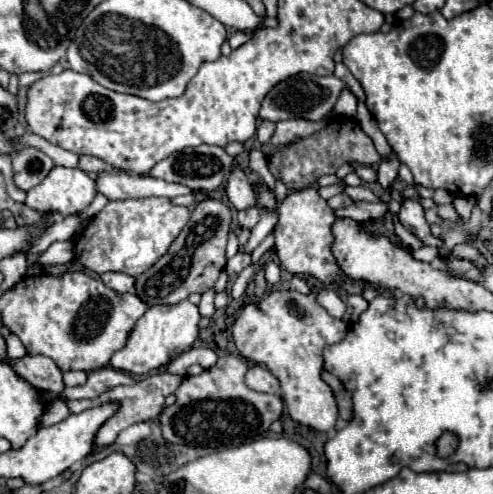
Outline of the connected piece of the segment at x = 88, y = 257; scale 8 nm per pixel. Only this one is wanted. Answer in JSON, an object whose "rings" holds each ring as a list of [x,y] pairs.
{"rings":[[[138,198],[138,200],[116,200],[108,202],[98,216],[90,220],[84,232],[74,238],[76,262],[96,274],[124,272],[140,276],[144,270],[154,266],[162,258],[170,244],[176,240],[180,230],[188,224],[190,212],[184,206],[174,206],[168,198]]]}

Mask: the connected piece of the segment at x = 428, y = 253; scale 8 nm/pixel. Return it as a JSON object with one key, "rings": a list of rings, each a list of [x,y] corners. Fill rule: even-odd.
{"rings":[[[422,246],[418,250],[412,250],[412,258],[422,260],[422,262],[432,262],[436,256],[438,256],[436,248],[430,248],[430,246]]]}

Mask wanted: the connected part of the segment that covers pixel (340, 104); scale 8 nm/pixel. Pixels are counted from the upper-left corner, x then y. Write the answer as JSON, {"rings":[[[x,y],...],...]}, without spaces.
{"rings":[[[344,88],[344,94],[340,94],[340,98],[338,98],[334,110],[336,110],[338,114],[342,114],[342,116],[354,118],[354,116],[356,116],[356,104],[358,104],[356,96],[354,96],[348,88]]]}

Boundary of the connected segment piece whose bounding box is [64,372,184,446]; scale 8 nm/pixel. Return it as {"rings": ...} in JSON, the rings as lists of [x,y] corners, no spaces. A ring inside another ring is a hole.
{"rings":[[[160,372],[160,374],[152,374],[152,376],[148,376],[148,378],[140,380],[140,382],[136,382],[134,386],[116,386],[116,388],[104,392],[102,396],[98,396],[96,400],[64,400],[64,402],[68,402],[70,412],[78,414],[78,412],[82,412],[82,410],[86,410],[86,408],[90,408],[90,406],[98,406],[98,404],[108,402],[108,400],[118,400],[118,402],[122,404],[120,410],[98,430],[96,440],[94,440],[96,446],[108,446],[108,444],[112,444],[112,442],[116,440],[118,432],[122,432],[124,428],[128,428],[128,426],[132,426],[132,424],[136,424],[136,422],[156,420],[156,418],[162,414],[162,410],[164,410],[166,396],[174,394],[182,380],[184,380],[184,376],[170,374],[170,372]]]}

